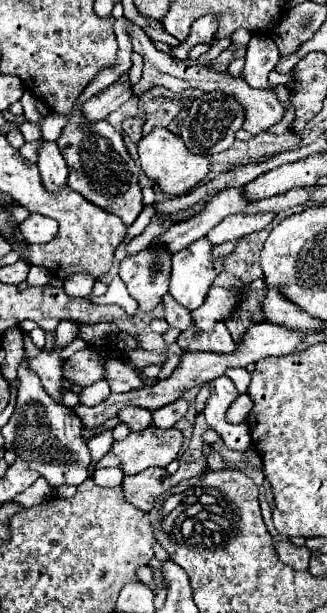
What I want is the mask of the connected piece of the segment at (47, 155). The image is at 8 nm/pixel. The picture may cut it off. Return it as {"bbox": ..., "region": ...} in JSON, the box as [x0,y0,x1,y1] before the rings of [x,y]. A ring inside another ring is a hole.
{"bbox":[39,142,67,194],"region":[[[45,142],[39,150],[39,172],[47,192],[55,194],[67,186],[67,164],[55,142]]]}

